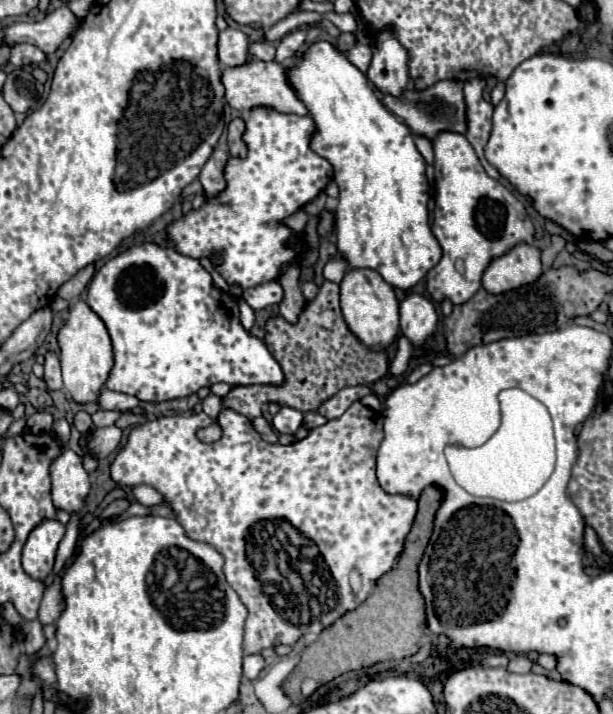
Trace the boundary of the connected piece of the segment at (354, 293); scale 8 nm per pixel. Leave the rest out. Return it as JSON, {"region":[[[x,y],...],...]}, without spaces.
{"region":[[[350,269],[340,281],[340,307],[350,331],[372,349],[386,349],[398,337],[398,297],[374,269]]]}

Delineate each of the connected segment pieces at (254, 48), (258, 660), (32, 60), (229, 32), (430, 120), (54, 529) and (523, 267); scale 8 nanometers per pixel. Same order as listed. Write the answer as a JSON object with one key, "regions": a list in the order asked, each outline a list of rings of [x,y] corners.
{"regions":[[[[254,41],[250,43],[250,49],[248,53],[260,61],[272,61],[274,59],[274,53],[276,49],[270,45],[270,43],[264,43],[264,41]]],[[[246,655],[244,657],[244,677],[254,681],[262,669],[264,669],[264,657],[262,655]]],[[[16,43],[10,47],[10,61],[14,67],[24,67],[24,65],[40,65],[46,59],[46,55],[30,43]]],[[[228,27],[228,29],[218,33],[218,63],[220,65],[226,65],[226,67],[230,67],[230,65],[242,65],[242,61],[250,59],[246,49],[248,49],[248,37],[242,31]]],[[[438,81],[424,91],[416,91],[414,87],[410,87],[402,97],[384,95],[382,101],[394,115],[406,121],[412,133],[434,139],[440,131],[466,133],[466,103],[464,103],[462,87],[464,87],[462,81]]],[[[44,519],[30,531],[22,549],[22,567],[32,579],[42,581],[52,571],[56,547],[62,537],[64,525],[58,519]]],[[[520,243],[490,261],[482,275],[482,287],[488,293],[504,293],[506,289],[516,289],[526,281],[536,281],[540,273],[540,249],[536,245]]]]}

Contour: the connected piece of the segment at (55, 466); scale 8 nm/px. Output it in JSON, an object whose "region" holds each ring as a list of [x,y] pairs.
{"region":[[[68,447],[50,463],[52,501],[68,513],[80,511],[92,489],[88,473],[82,469],[82,459]]]}

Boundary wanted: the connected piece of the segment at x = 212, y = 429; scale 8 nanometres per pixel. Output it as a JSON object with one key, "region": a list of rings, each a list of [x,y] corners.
{"region":[[[214,421],[210,427],[206,427],[206,429],[200,429],[200,431],[198,431],[198,437],[200,437],[202,441],[206,441],[206,443],[218,441],[218,439],[220,439],[220,425]]]}

